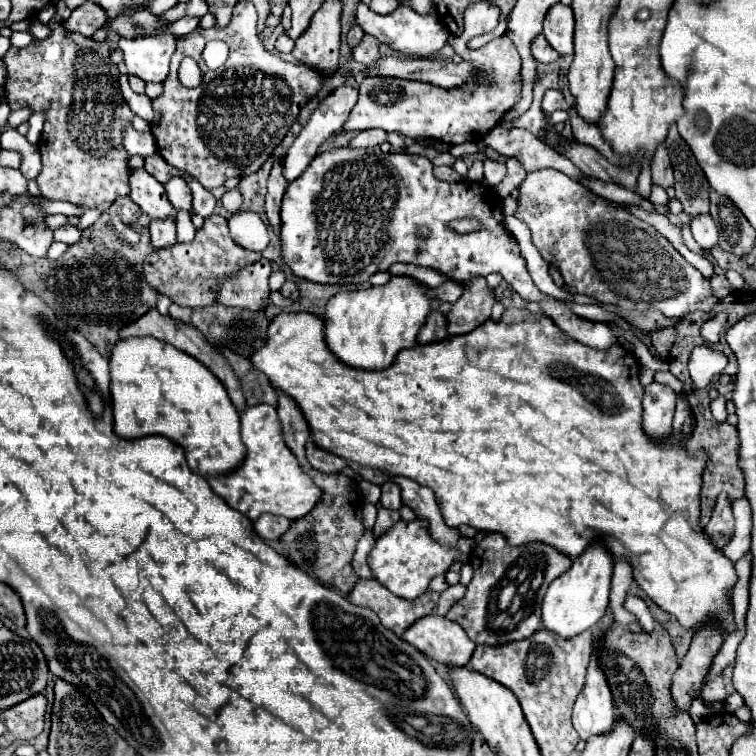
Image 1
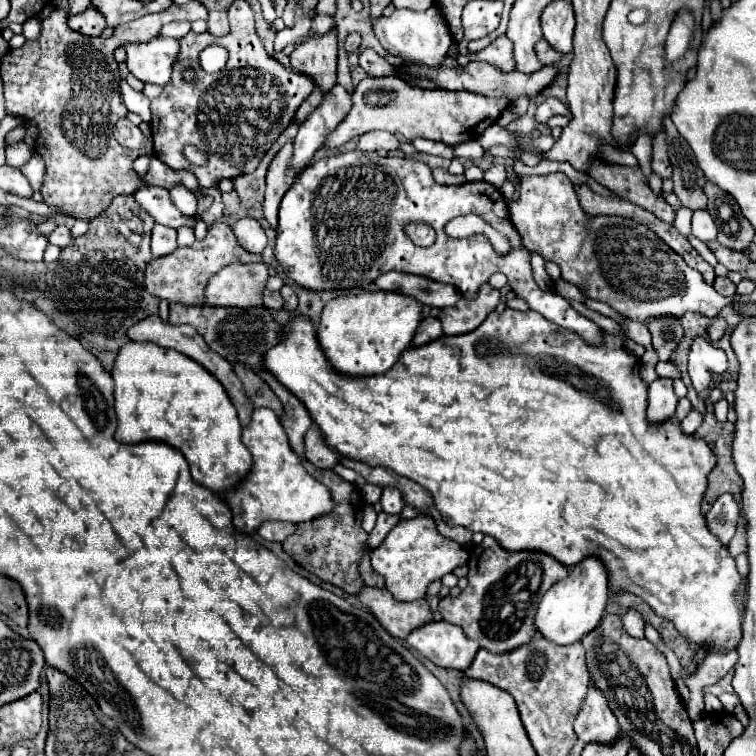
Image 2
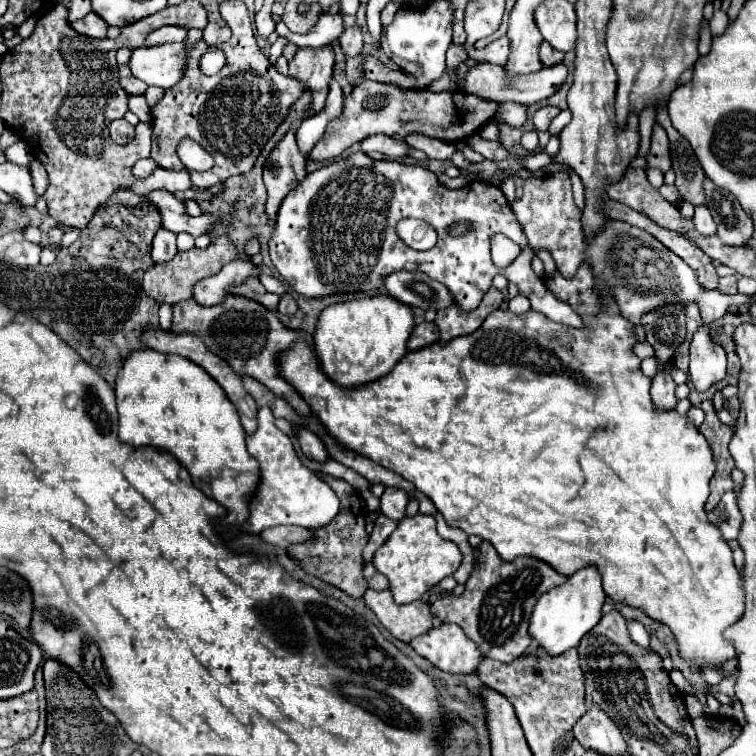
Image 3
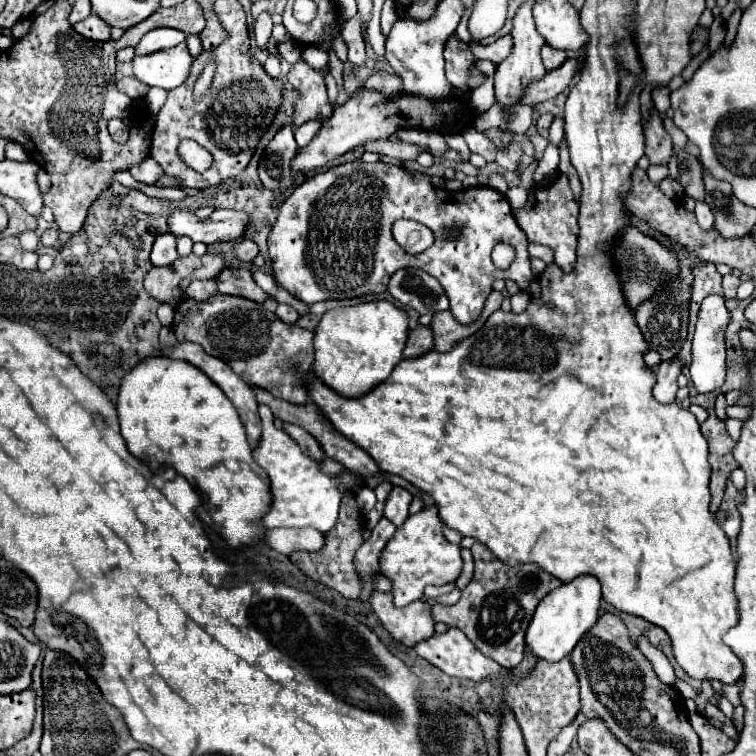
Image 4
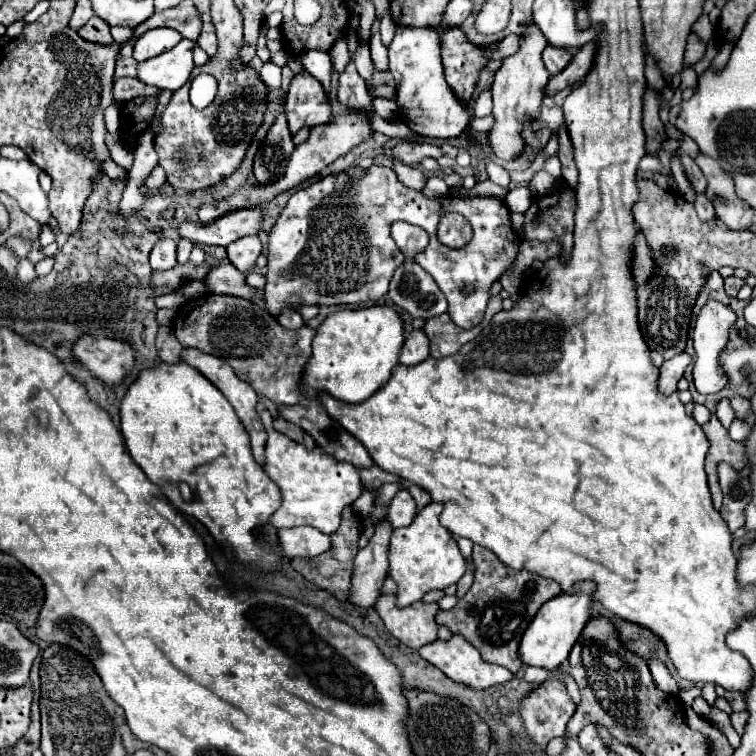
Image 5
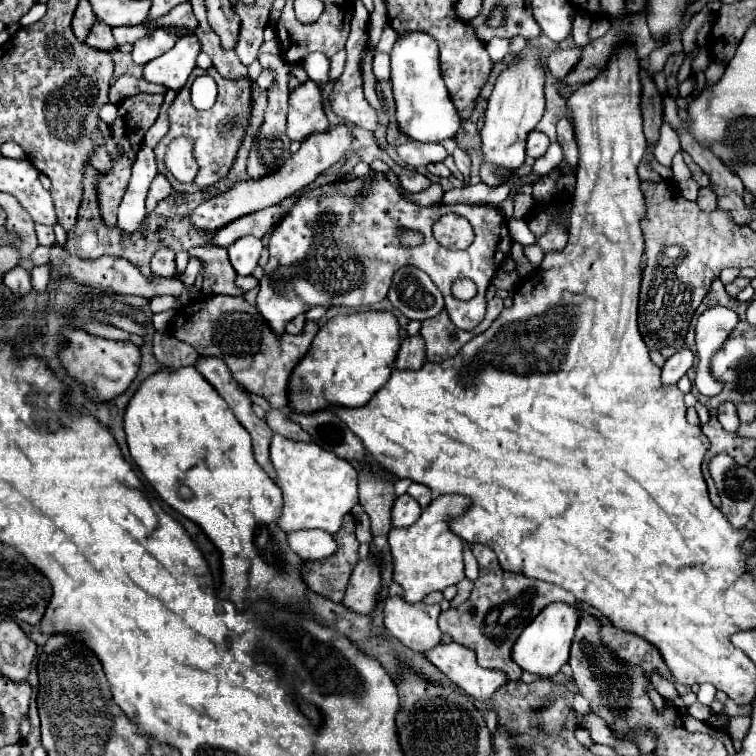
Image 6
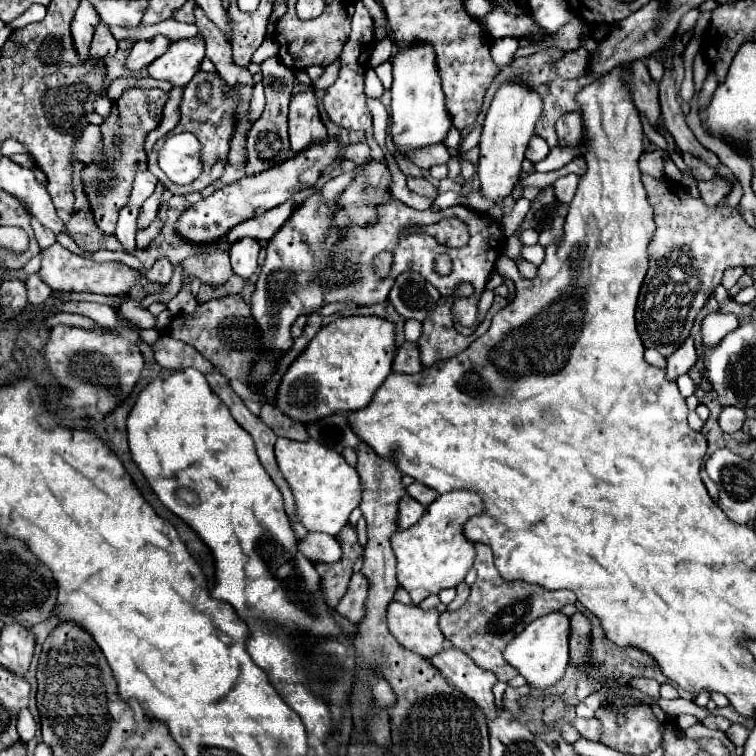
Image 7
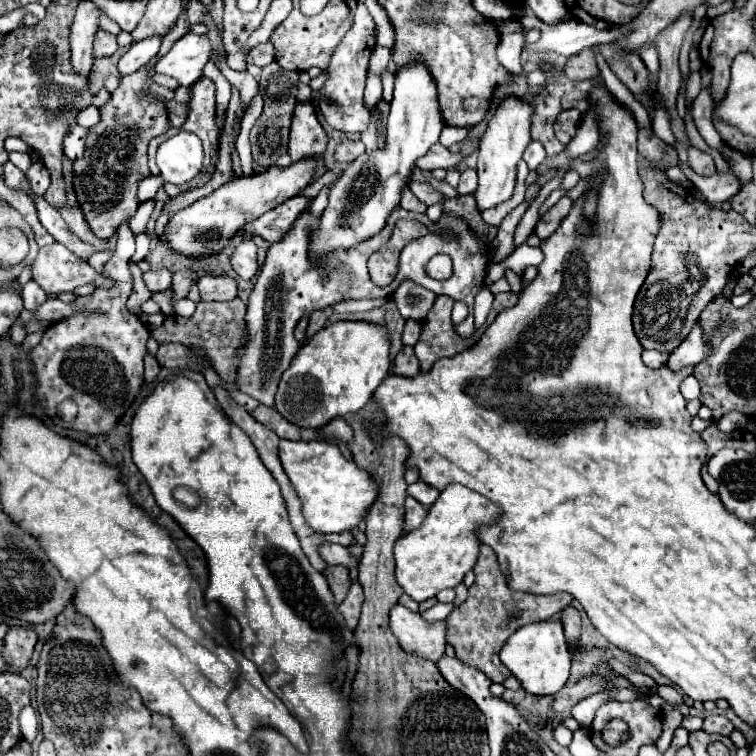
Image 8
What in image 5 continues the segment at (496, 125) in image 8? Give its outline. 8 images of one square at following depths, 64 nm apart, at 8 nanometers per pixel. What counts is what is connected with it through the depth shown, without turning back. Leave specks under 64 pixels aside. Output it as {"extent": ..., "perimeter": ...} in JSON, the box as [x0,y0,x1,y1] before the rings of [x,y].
{"extent":[490,22,550,160],"perimeter":[[[528,22],[524,26],[524,32],[520,34],[520,48],[516,54],[502,60],[502,66],[498,68],[492,84],[492,98],[494,98],[494,126],[490,130],[490,146],[496,156],[504,160],[514,160],[524,150],[524,140],[520,136],[524,120],[530,116],[536,120],[540,116],[540,104],[542,104],[542,88],[548,82],[550,74],[544,68],[542,62],[542,50],[548,46],[544,40],[544,34],[536,28],[534,22]]]}

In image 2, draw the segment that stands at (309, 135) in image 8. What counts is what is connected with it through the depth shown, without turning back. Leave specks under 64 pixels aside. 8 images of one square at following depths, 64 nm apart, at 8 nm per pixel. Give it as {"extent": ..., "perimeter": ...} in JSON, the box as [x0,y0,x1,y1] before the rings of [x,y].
{"extent":[290,28,338,90],"perimeter":[[[336,28],[326,34],[308,36],[306,42],[296,46],[290,54],[292,70],[312,76],[322,88],[330,90],[336,84],[336,58],[338,58],[338,36]]]}

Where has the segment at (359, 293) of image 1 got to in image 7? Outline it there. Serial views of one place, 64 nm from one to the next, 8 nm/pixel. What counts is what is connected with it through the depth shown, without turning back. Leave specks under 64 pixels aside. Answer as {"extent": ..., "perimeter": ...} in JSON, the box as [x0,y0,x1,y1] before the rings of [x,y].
{"extent":[276,316,396,422],"perimeter":[[[340,316],[334,322],[320,328],[306,350],[296,358],[296,364],[284,374],[276,406],[296,422],[316,422],[332,412],[352,412],[370,404],[374,392],[384,384],[392,372],[392,360],[396,354],[396,326],[394,322],[378,316]]]}

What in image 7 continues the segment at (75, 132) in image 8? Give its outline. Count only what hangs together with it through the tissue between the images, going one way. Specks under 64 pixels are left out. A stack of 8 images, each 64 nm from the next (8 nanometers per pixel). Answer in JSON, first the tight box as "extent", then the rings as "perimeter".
{"extent":[76,124,103,164],"perimeter":[[[89,124],[82,131],[80,136],[80,142],[76,144],[76,160],[84,162],[84,164],[90,164],[94,162],[94,158],[98,154],[102,153],[103,150],[103,139],[100,131],[100,127],[97,125]]]}

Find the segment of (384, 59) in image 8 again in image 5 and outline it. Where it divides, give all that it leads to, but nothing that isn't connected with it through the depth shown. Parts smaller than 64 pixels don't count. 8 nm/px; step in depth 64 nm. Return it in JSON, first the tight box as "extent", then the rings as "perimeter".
{"extent":[380,12,396,46],"perimeter":[[[386,12],[384,16],[382,16],[382,24],[380,24],[380,34],[382,34],[382,42],[388,46],[390,44],[390,40],[394,38],[394,28],[396,28],[396,24],[392,22],[392,16],[390,16],[390,12]]]}

